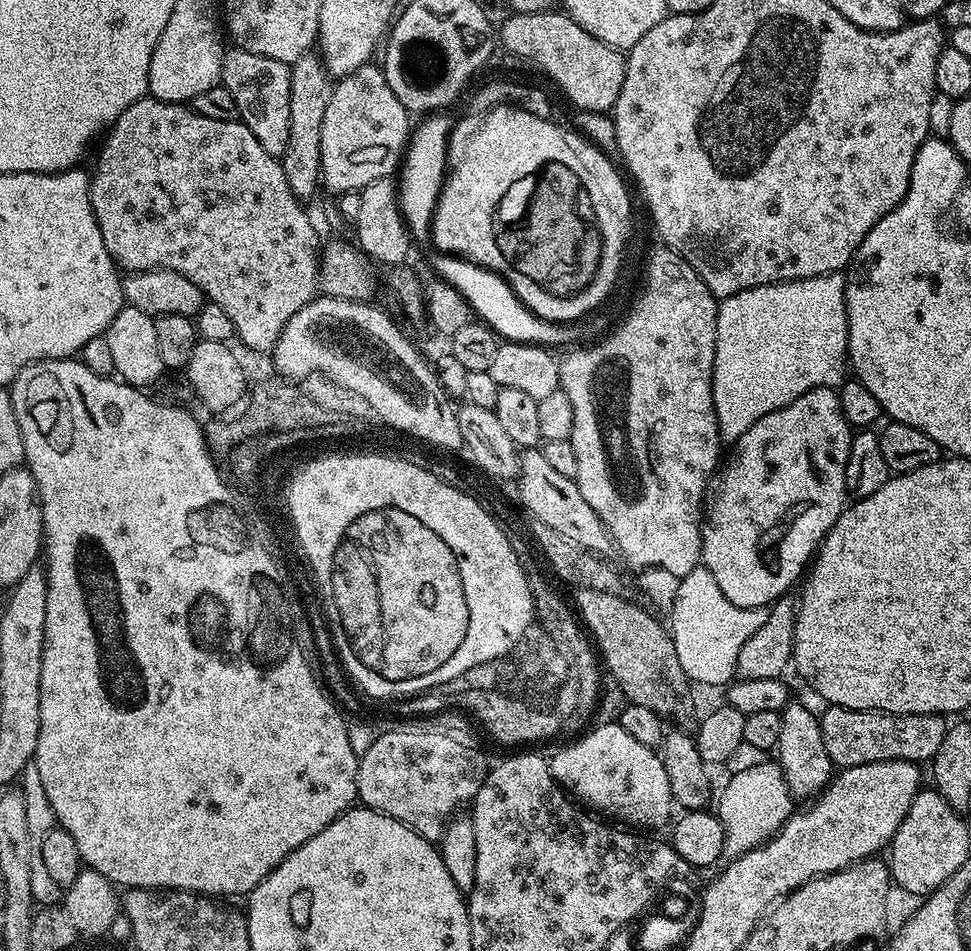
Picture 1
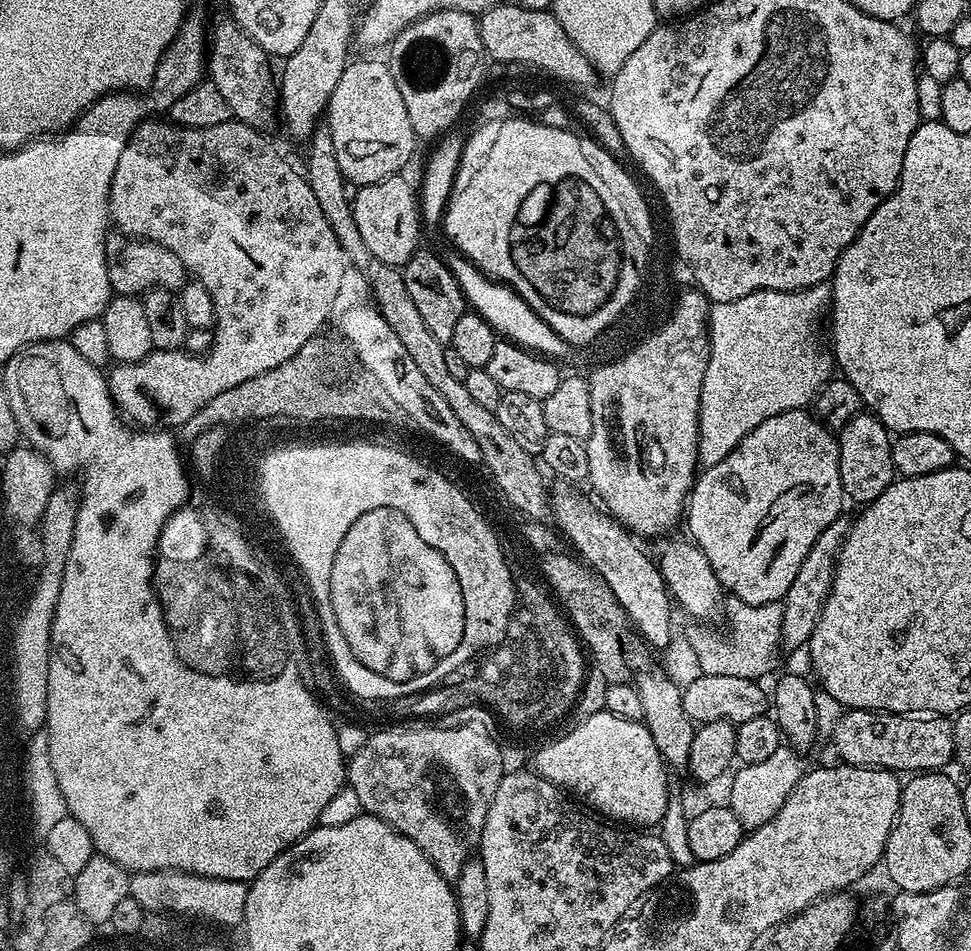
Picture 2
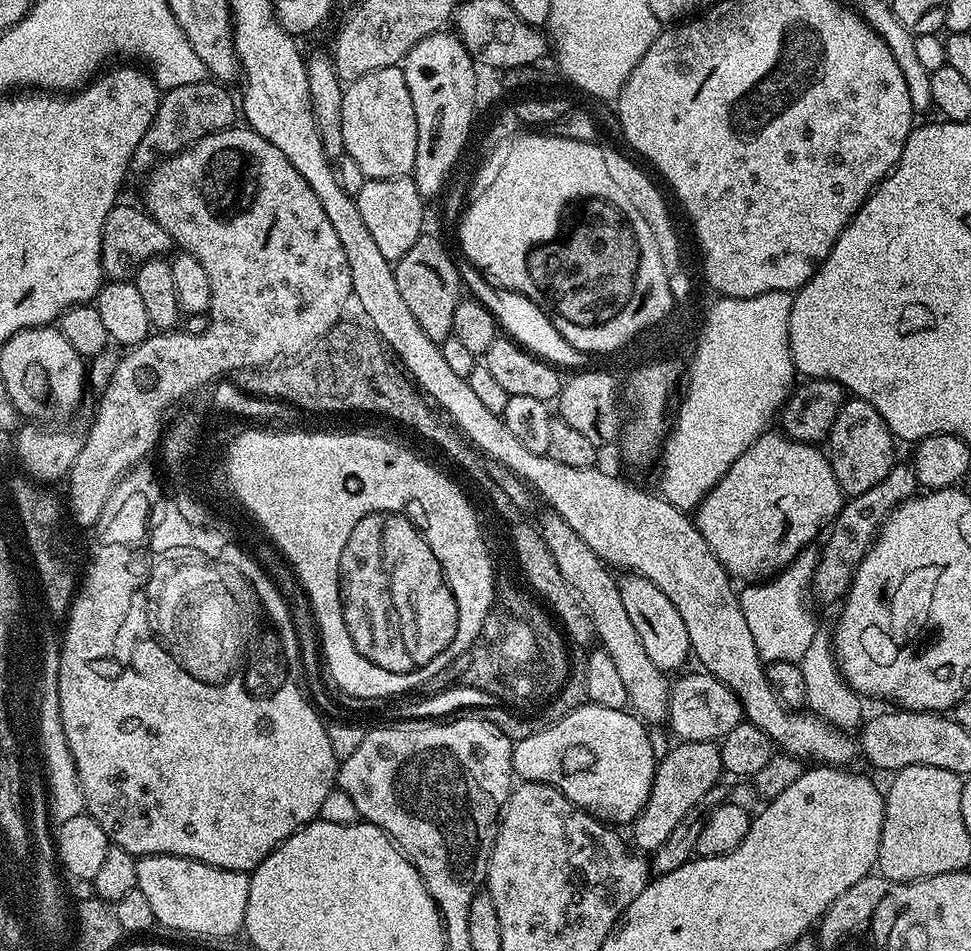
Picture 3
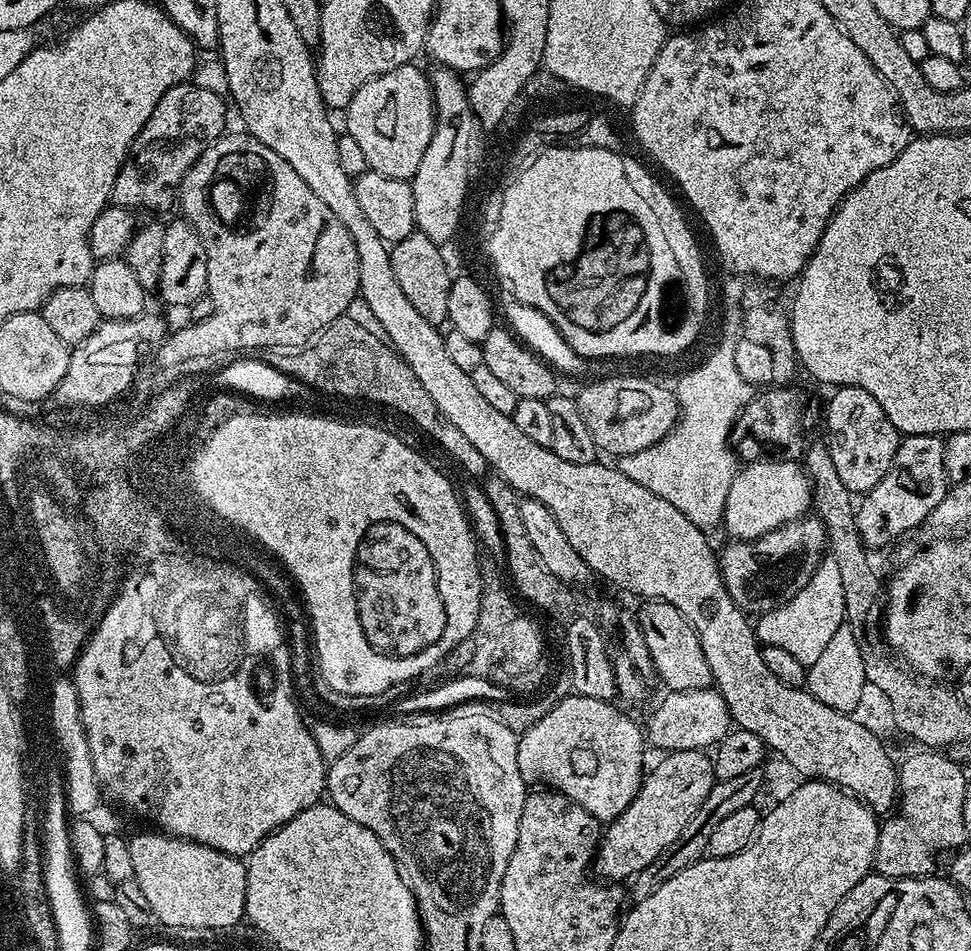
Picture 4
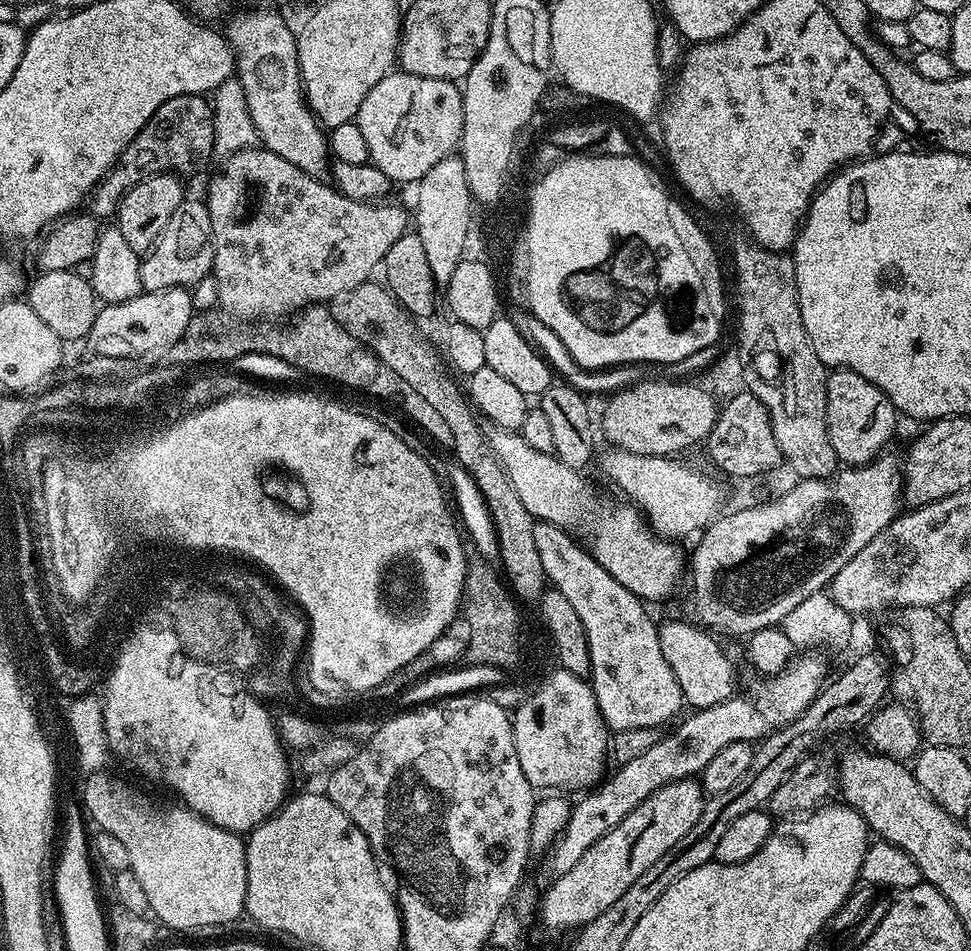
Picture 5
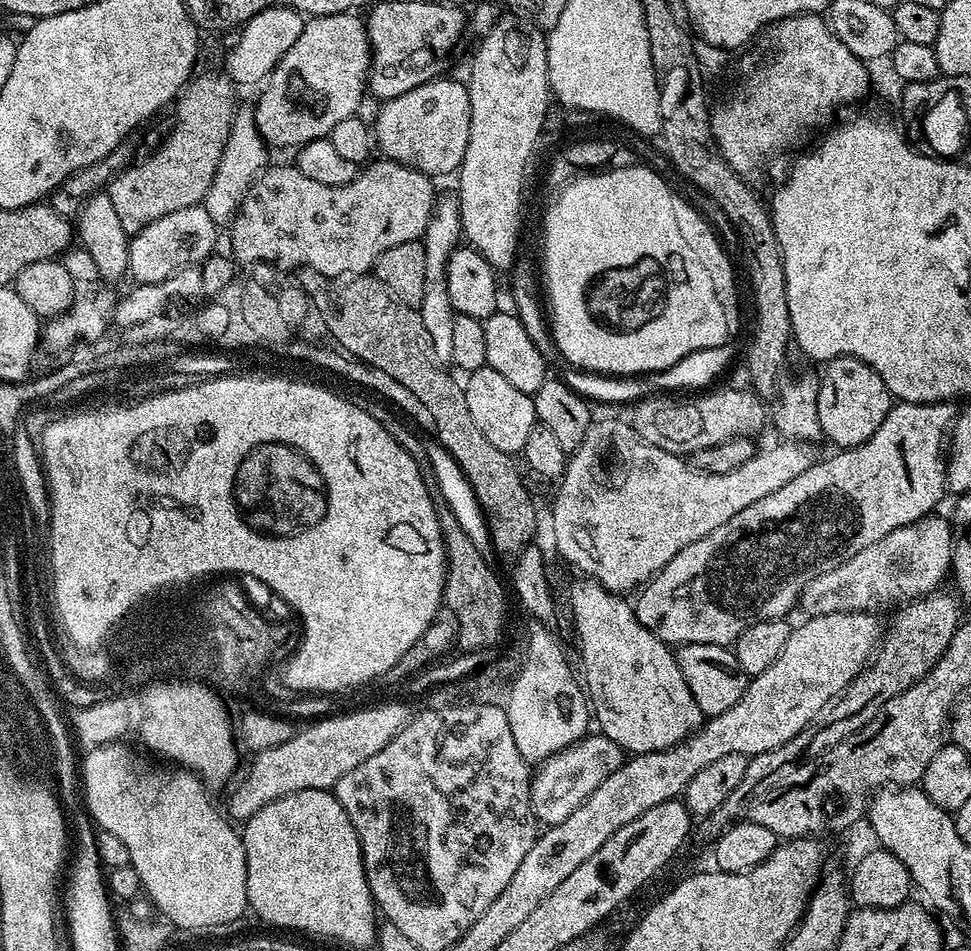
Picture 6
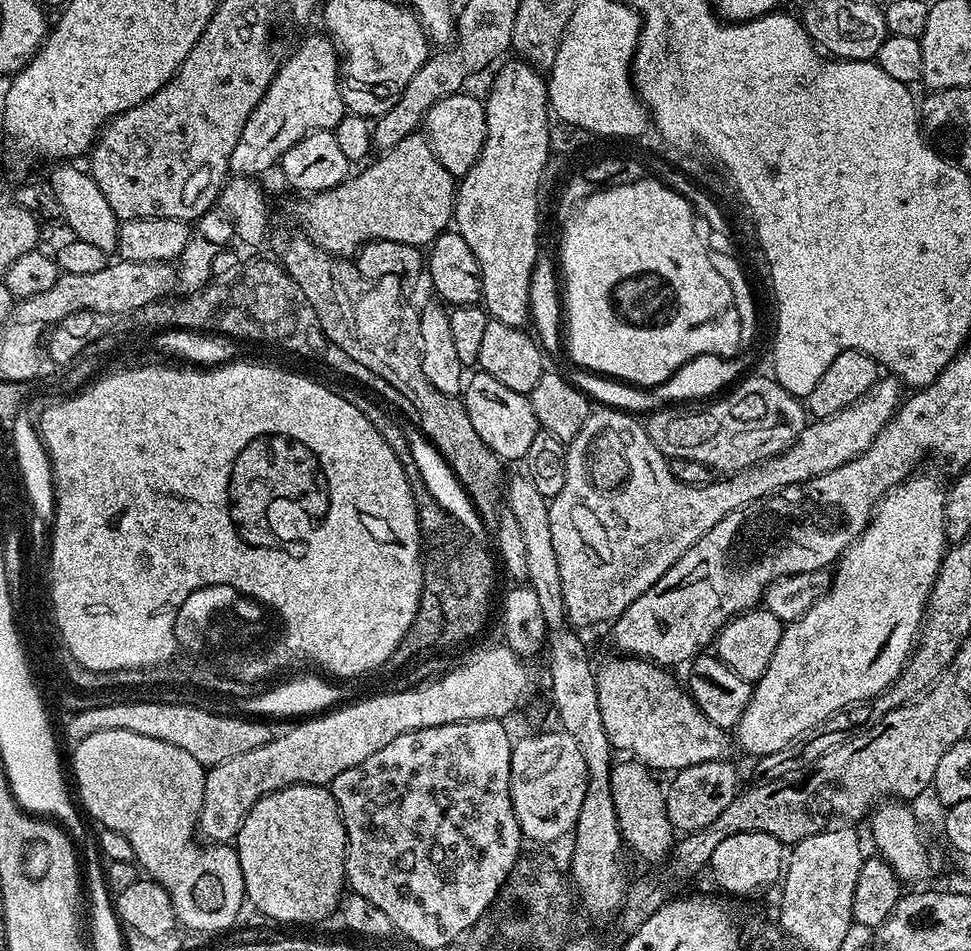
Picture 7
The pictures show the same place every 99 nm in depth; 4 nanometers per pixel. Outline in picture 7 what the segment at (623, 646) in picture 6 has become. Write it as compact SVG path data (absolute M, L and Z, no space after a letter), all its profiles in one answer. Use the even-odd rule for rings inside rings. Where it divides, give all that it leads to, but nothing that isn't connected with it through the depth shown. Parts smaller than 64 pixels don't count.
M616 654L613 657L595 669L596 711L603 735L605 732L609 742L624 752L620 754L639 760L649 770L665 768L668 774L698 762L726 760L733 755L729 733L714 726L702 714L691 695L676 685L675 678L668 673L671 671L639 656Z

